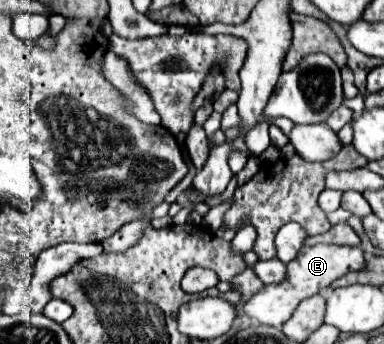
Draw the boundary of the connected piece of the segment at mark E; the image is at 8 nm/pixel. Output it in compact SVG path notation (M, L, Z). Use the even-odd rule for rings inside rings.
M326 244L302 246L298 256L286 264L286 278L280 284L262 286L250 300L244 302L244 312L258 324L282 326L292 316L300 300L322 292L346 272L362 268L364 268L364 254L356 246L326 246Z

